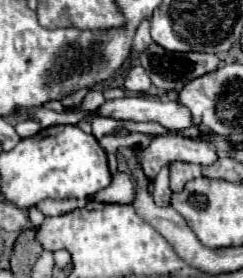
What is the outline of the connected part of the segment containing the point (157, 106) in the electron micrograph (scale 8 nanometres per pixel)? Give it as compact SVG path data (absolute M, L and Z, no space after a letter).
M145 95L123 97L123 99L105 101L95 111L95 115L109 117L111 115L109 103L119 103L119 121L155 121L183 137L195 137L201 133L201 129L191 123L189 111L185 111L185 107L181 107L177 101L163 103L159 99L149 99Z

